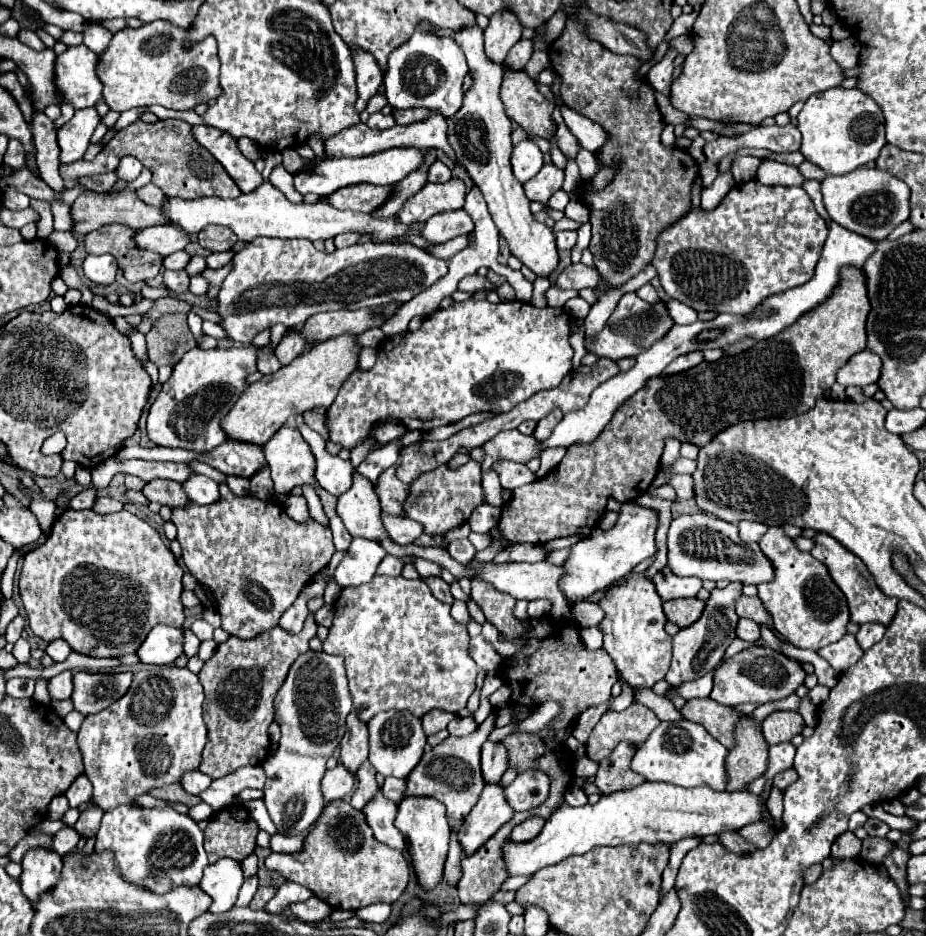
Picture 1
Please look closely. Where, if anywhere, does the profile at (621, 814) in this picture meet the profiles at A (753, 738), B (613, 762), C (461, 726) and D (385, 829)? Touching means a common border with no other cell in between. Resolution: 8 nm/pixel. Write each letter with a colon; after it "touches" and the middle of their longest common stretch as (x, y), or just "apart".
A: touches (736, 791)
B: touches (624, 790)
C: apart
D: apart

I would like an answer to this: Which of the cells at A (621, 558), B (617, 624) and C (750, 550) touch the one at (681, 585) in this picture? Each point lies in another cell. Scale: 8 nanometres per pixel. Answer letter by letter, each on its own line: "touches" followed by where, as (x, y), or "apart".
A: apart
B: touches (656, 590)
C: touches (682, 576)

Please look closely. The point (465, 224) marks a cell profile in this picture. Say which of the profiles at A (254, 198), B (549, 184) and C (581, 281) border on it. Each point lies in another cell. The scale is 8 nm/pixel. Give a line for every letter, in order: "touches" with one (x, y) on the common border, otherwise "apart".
A: touches (427, 237)
B: apart
C: apart

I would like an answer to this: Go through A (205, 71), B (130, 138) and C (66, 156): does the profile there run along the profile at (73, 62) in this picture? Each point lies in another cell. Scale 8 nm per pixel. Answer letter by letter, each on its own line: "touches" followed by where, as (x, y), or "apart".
A: touches (98, 78)
B: apart
C: touches (84, 108)

